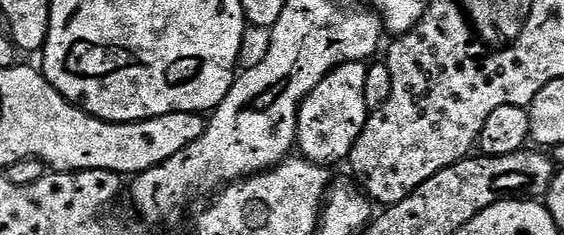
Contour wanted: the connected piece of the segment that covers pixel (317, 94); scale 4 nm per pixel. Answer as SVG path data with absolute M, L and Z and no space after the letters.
M343 64L334 68L327 77L303 99L299 105L299 125L297 126L298 151L303 159L312 160L315 164L332 166L348 159L365 126L369 109L365 102L365 74L368 65Z

